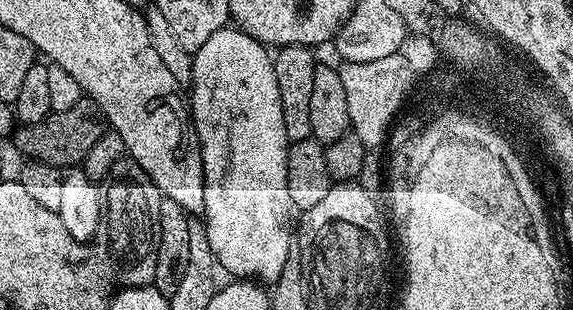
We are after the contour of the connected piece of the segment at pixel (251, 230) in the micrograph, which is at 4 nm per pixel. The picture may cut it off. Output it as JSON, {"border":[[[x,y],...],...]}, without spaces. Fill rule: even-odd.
{"border":[[[225,27],[214,31],[202,47],[192,56],[192,101],[190,97],[190,112],[192,123],[196,126],[196,134],[200,140],[200,150],[202,151],[202,167],[204,168],[204,212],[202,214],[203,227],[206,231],[208,246],[213,258],[218,262],[219,268],[224,269],[236,279],[255,279],[260,283],[274,283],[286,267],[286,259],[294,247],[294,229],[288,224],[294,221],[294,206],[290,199],[290,191],[286,187],[286,163],[288,162],[289,140],[286,135],[286,123],[284,122],[284,112],[282,111],[282,95],[278,95],[278,79],[274,79],[273,54],[260,41],[256,41],[239,27]]]}

